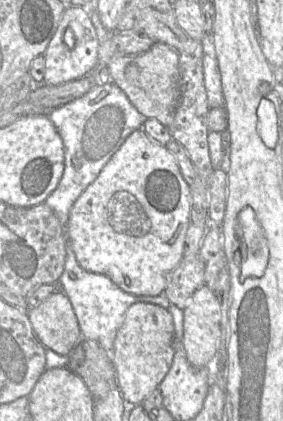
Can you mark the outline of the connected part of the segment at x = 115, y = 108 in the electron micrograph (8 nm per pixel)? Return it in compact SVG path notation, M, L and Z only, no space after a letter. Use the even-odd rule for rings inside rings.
M111 81L100 82L83 96L51 110L48 117L60 135L64 148L64 170L57 187L44 201L62 225L67 224L69 212L77 198L92 183L102 168L119 149L125 139L136 129L143 128L146 119L129 101L126 94Z

